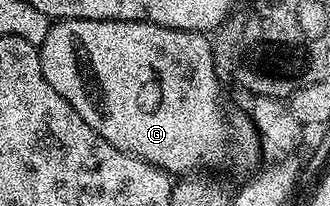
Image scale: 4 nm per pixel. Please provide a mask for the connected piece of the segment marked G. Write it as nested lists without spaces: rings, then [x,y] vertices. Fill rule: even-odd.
[[[57,19],[49,26],[46,33],[46,39],[38,44],[40,52],[40,64],[42,65],[42,77],[58,93],[58,97],[65,99],[71,107],[76,110],[78,117],[94,129],[114,149],[118,149],[127,155],[133,155],[139,159],[144,159],[150,165],[161,167],[173,177],[188,177],[199,167],[216,167],[225,159],[228,163],[233,163],[236,167],[248,167],[256,159],[256,150],[261,150],[262,144],[257,134],[256,127],[253,125],[251,118],[240,111],[236,111],[232,116],[228,116],[228,111],[224,108],[224,99],[220,96],[220,79],[218,69],[214,65],[214,53],[212,44],[207,34],[198,31],[183,31],[182,29],[170,29],[162,25],[153,23],[128,23],[125,19]]]

